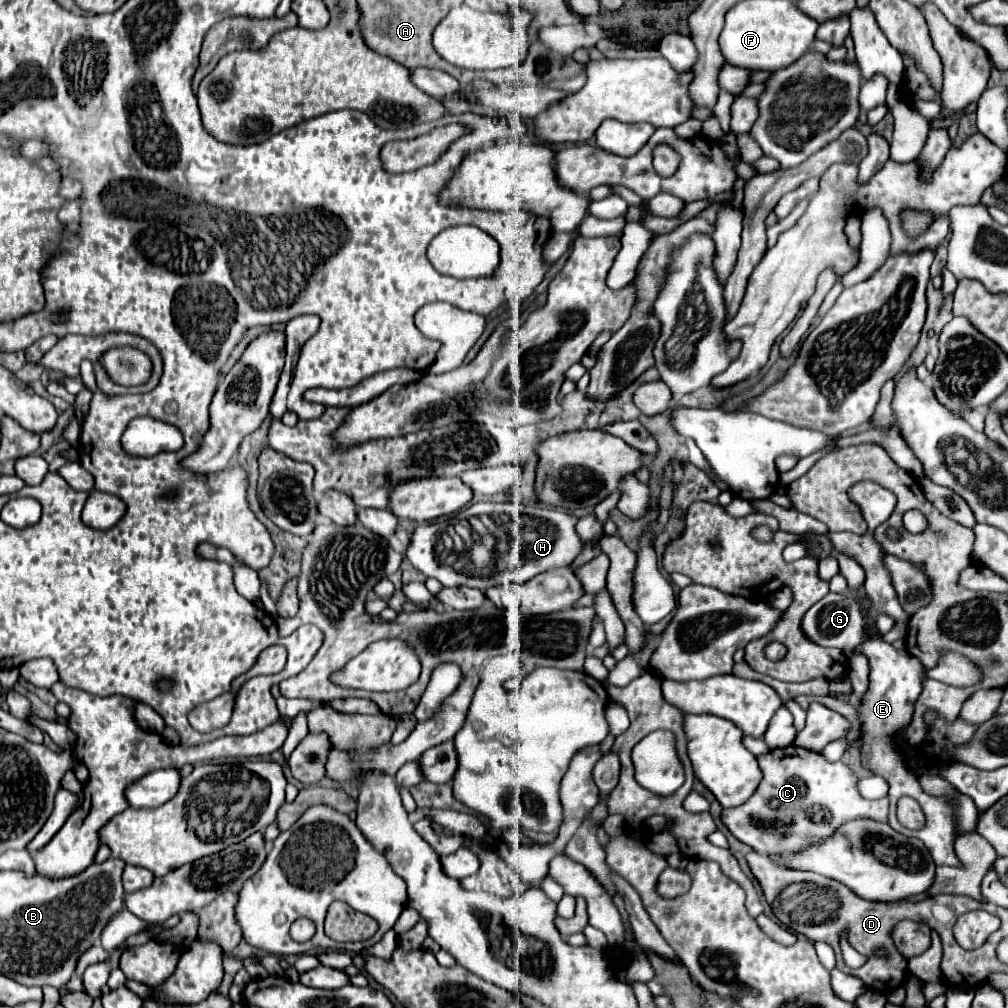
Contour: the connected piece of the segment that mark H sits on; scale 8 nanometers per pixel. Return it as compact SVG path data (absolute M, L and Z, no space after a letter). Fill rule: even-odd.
M474 503L464 507L460 513L454 513L450 517L440 517L434 523L416 527L412 535L412 543L406 549L406 555L410 563L422 571L426 577L438 579L444 587L476 587L476 589L490 589L492 585L502 583L526 583L530 577L536 577L538 573L544 573L546 569L554 567L566 567L570 565L584 547L584 541L576 533L576 521L578 517L568 515L558 509L542 507L542 509L518 509L518 523L520 523L520 535L508 535L508 503ZM482 533L492 535L492 547L482 543Z

